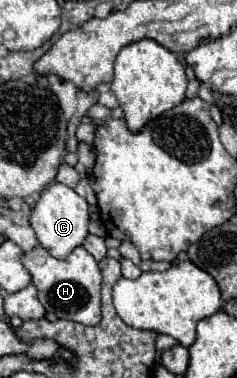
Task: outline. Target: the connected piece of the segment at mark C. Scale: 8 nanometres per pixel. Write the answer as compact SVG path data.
M55 183L55 185L47 187L41 193L39 201L31 207L29 223L35 231L41 247L45 247L53 257L63 259L75 247L79 247L83 243L83 239L87 237L87 225L89 225L87 201L83 197L79 197L71 187L67 187L63 183Z

